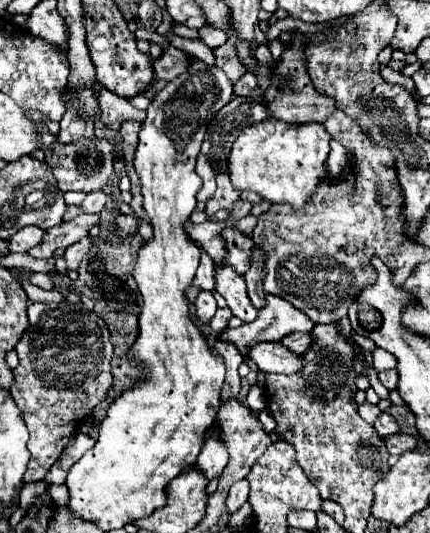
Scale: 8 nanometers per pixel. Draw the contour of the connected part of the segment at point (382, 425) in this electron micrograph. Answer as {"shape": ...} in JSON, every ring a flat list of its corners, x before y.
{"shape":[[382,412,382,414,378,416,378,420,374,422,374,430,378,432,380,438,386,438,386,436,390,436,390,434,400,432,400,426,398,426,398,422,396,422,394,416,390,416,388,412]]}

